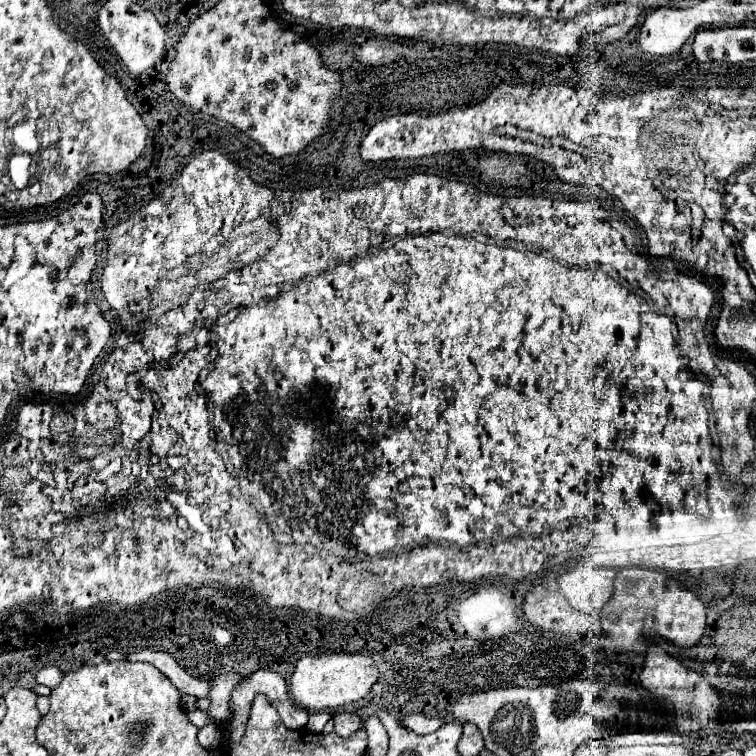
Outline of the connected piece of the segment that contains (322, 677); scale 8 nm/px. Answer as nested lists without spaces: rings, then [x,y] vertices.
[[[323,654],[323,656],[305,656],[297,662],[295,672],[289,682],[291,698],[297,706],[305,710],[325,710],[333,712],[345,704],[365,698],[371,686],[377,682],[377,666],[371,658],[363,654]]]

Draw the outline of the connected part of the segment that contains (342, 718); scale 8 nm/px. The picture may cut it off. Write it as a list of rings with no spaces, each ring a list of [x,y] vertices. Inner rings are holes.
[[[355,712],[335,714],[333,720],[335,720],[335,732],[337,732],[341,738],[349,738],[353,732],[357,732],[357,730],[363,726],[361,716],[355,714]]]

